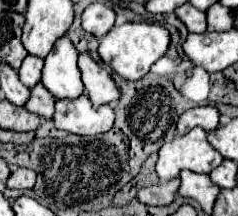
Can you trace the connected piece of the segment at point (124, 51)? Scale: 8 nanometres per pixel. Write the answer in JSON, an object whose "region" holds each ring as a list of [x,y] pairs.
{"region":[[[125,23],[113,27],[101,41],[99,41],[99,57],[101,61],[111,67],[115,73],[129,81],[141,79],[149,67],[165,55],[169,47],[169,31],[157,23]]]}

